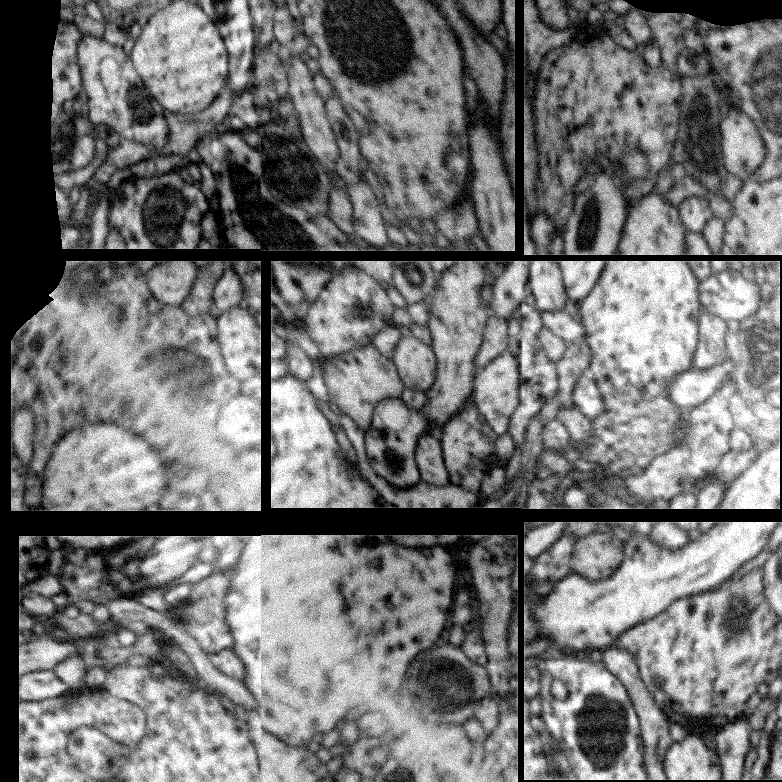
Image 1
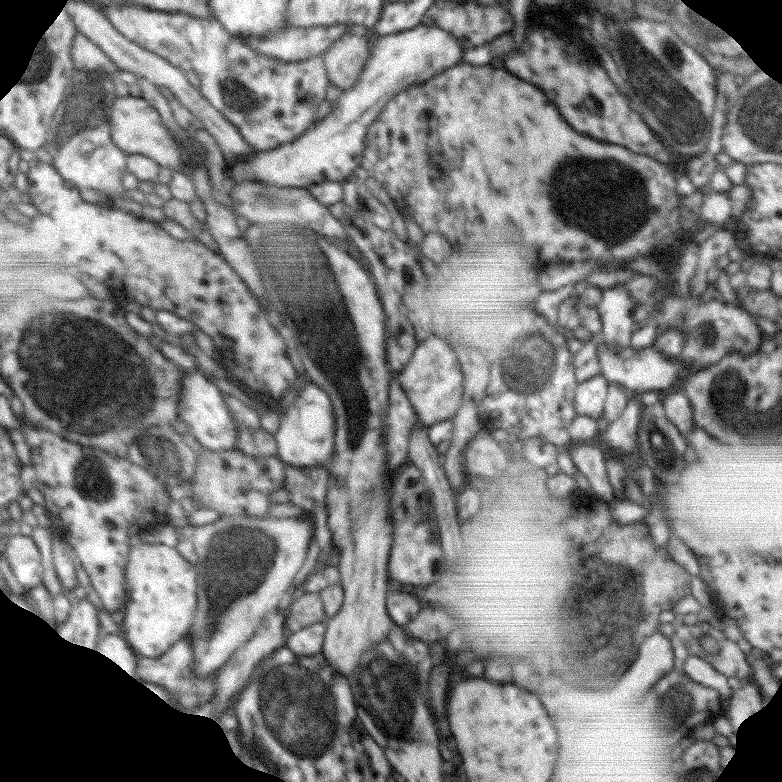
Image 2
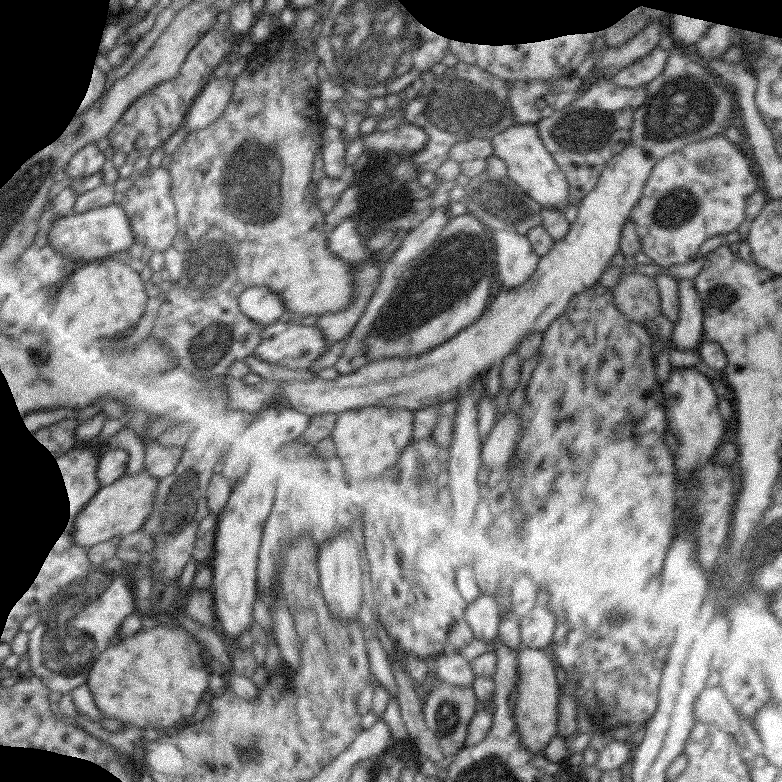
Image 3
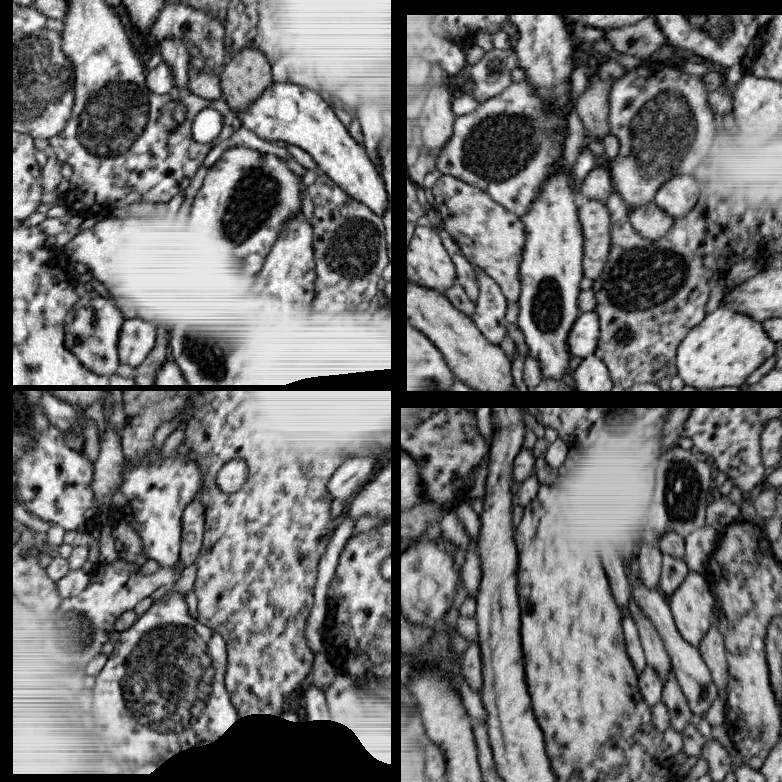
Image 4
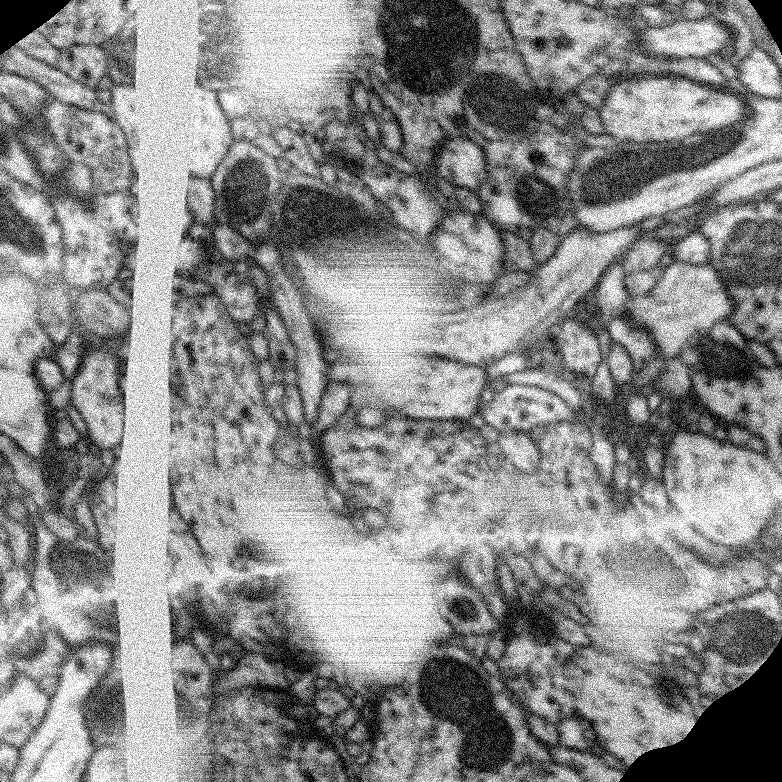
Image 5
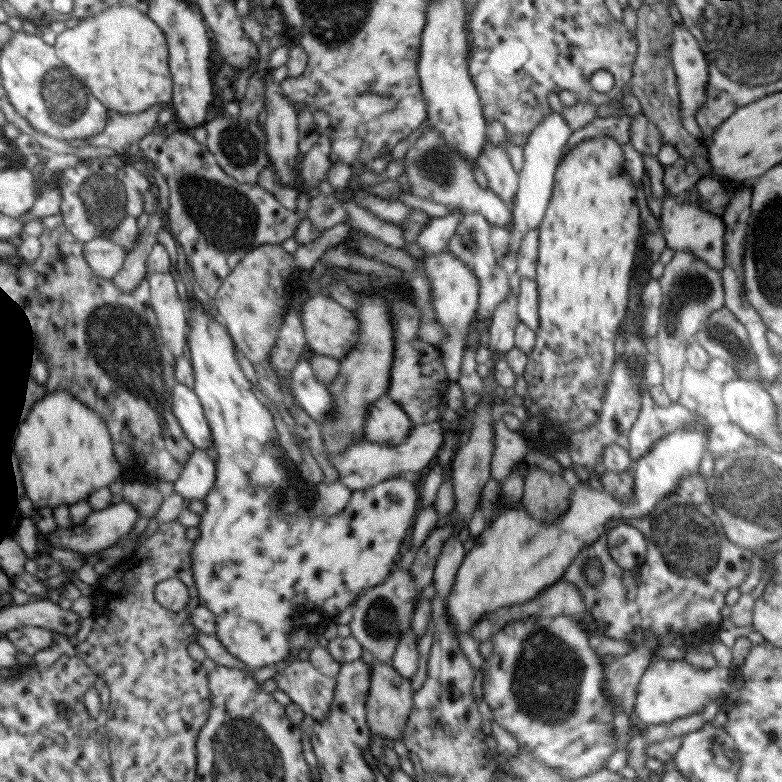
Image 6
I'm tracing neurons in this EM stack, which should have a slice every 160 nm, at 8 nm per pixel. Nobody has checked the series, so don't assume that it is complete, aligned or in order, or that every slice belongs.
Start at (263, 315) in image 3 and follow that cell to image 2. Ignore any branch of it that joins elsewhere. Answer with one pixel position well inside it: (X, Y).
(204, 410)

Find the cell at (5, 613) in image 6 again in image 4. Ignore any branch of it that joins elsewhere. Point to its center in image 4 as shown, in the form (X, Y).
(354, 472)

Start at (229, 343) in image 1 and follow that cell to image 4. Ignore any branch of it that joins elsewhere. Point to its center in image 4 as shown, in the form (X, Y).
(593, 215)

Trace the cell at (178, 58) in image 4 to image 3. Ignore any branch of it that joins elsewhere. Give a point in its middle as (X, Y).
(686, 335)

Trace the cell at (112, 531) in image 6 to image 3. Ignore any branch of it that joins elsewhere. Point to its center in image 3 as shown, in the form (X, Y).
(98, 233)

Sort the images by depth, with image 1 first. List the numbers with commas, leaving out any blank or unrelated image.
1, 6, 4, 3, 5, 2

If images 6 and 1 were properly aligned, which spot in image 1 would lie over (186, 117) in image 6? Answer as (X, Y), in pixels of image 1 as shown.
(239, 123)

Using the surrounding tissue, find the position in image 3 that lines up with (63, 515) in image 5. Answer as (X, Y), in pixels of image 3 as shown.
(766, 483)

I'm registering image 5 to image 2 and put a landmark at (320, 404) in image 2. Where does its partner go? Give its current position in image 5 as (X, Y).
(433, 249)

